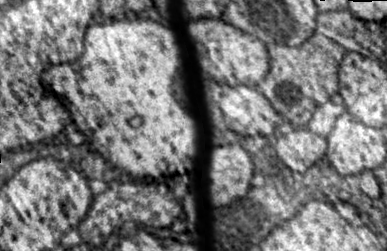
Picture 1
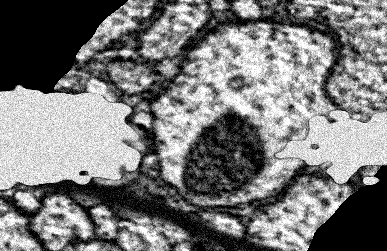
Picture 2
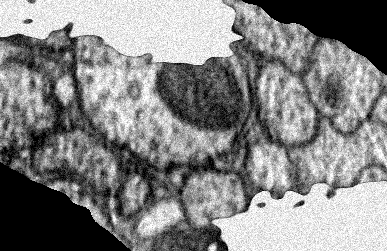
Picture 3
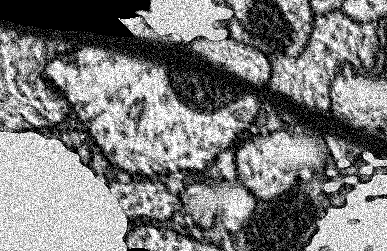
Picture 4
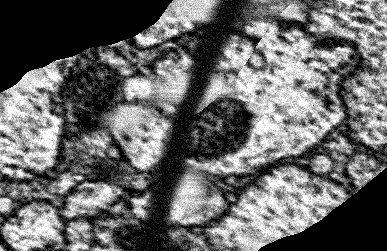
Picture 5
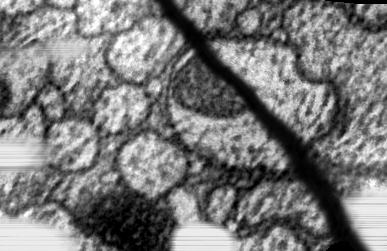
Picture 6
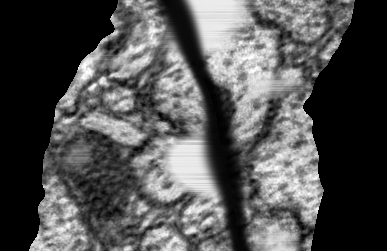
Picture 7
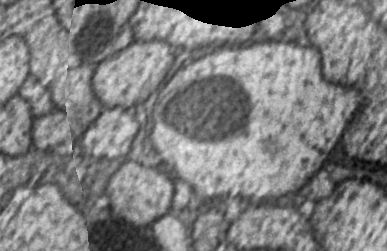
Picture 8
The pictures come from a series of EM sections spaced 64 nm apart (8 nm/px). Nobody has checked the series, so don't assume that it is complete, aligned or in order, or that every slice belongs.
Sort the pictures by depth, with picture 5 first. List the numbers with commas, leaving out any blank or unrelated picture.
5, 1, 4, 8, 2, 3, 6, 7

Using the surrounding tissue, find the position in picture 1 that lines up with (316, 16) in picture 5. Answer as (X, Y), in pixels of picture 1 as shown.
(55, 124)

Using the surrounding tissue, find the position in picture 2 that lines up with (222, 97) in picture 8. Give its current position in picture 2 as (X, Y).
(241, 162)

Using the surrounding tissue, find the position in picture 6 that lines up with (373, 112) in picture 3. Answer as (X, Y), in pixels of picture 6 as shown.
(74, 1)

